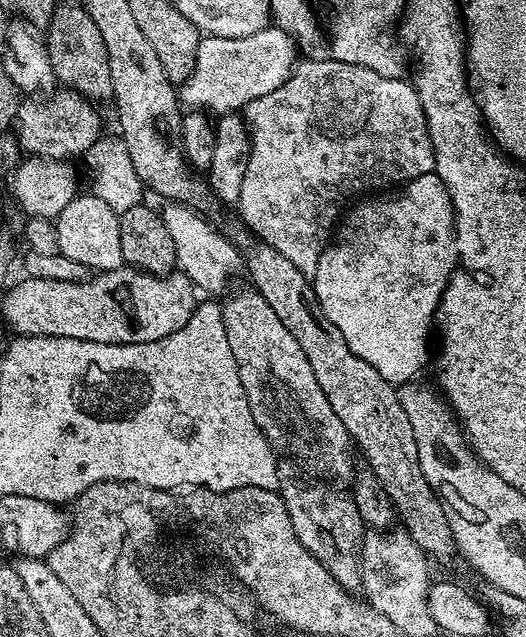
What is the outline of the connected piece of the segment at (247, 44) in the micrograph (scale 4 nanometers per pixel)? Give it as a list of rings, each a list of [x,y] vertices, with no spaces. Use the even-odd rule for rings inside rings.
[[[269,27],[239,39],[202,36],[195,67],[189,78],[179,85],[180,104],[189,105],[185,107],[193,111],[224,115],[244,110],[255,99],[267,95],[267,37]]]

